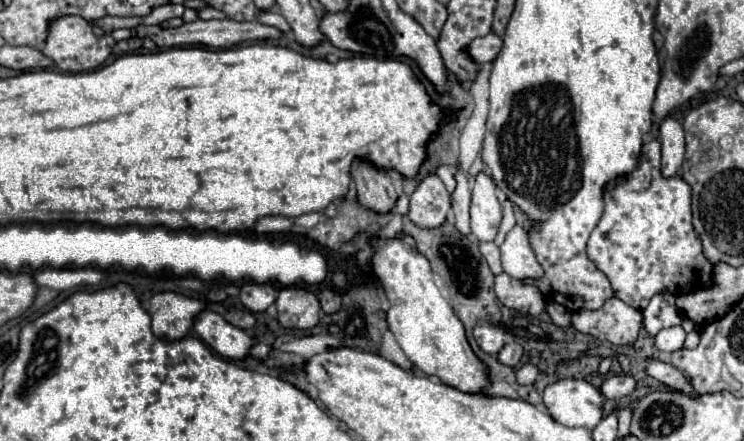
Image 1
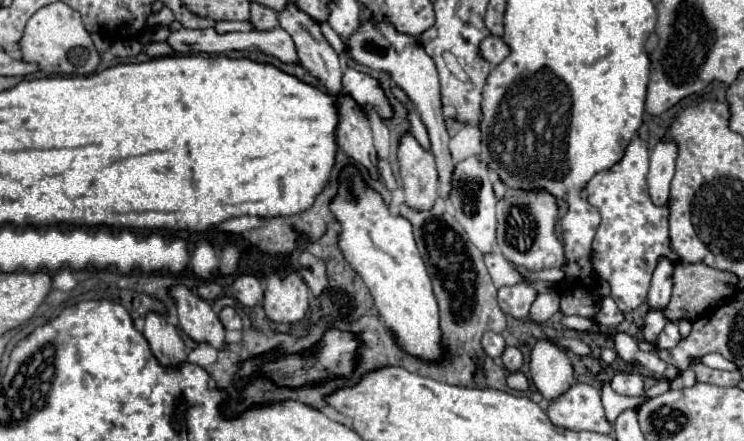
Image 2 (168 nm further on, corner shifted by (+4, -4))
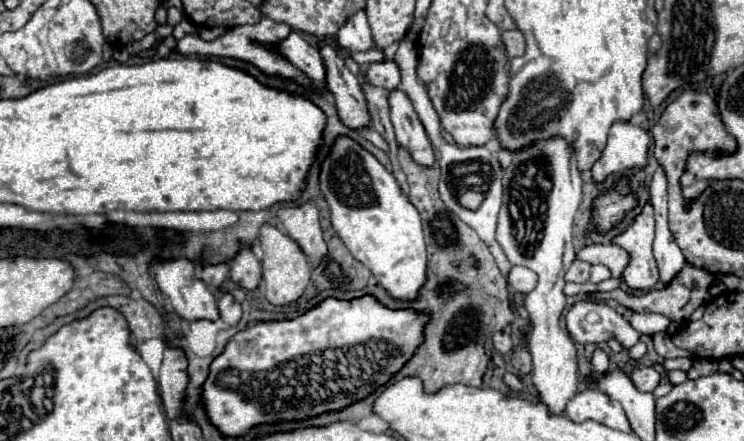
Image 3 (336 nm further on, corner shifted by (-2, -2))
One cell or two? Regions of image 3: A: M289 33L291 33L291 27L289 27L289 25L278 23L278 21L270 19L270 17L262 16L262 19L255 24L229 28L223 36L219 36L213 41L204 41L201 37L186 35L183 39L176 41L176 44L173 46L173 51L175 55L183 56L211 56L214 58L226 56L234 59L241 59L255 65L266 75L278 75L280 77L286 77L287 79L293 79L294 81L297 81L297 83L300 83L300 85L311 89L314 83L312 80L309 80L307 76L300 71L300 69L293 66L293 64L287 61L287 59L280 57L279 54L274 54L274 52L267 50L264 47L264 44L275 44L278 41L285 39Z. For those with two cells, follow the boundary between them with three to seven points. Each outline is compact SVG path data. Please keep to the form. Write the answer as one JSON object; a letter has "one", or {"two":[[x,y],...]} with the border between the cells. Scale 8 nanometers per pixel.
{"A":"one"}

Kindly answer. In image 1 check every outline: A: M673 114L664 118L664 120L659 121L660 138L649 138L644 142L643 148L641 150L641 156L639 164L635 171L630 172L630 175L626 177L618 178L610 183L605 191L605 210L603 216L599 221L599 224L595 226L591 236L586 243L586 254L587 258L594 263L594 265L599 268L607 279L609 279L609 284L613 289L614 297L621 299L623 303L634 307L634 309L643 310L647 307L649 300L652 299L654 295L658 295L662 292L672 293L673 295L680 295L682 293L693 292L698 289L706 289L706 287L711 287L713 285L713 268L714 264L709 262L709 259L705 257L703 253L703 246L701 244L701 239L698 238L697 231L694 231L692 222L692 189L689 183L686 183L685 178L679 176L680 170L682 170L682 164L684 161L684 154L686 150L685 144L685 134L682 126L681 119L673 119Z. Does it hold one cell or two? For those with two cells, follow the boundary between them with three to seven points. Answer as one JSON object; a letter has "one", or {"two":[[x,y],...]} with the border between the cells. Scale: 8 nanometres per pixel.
{"A":{"two":[[659,139],[661,146],[661,173],[665,177],[678,175]]}}

